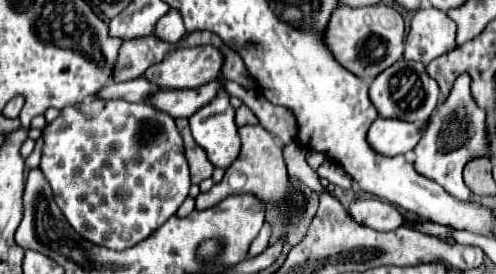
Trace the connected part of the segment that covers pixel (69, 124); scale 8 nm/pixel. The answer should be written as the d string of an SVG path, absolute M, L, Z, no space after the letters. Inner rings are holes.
M88 98L78 106L62 110L60 116L44 128L40 170L46 174L46 180L54 190L54 200L70 226L82 234L82 238L110 250L126 250L138 244L142 238L148 238L180 208L190 188L188 162L174 118L154 110L146 102L102 102Z

